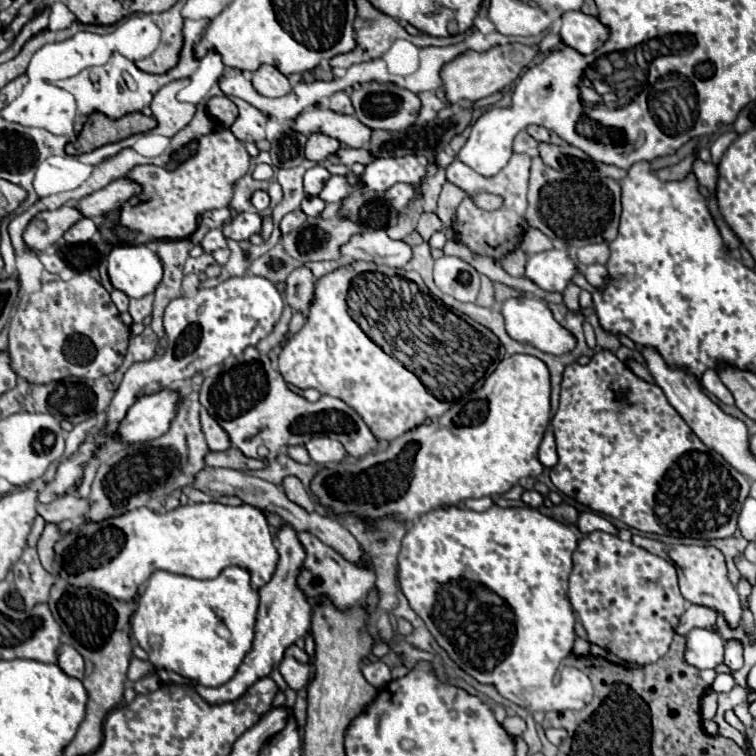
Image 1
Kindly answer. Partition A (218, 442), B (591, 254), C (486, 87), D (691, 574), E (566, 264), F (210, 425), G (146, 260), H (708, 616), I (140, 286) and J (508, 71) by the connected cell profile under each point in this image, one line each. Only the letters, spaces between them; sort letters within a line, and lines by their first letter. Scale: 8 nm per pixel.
A F
B
C J
D
E
G I
H

